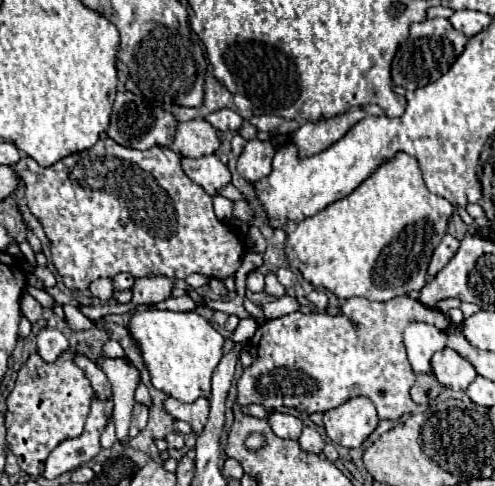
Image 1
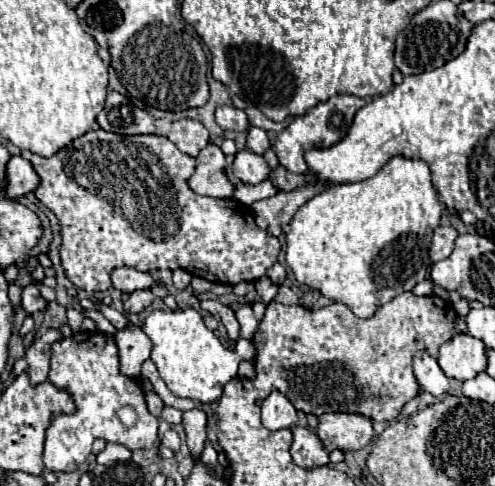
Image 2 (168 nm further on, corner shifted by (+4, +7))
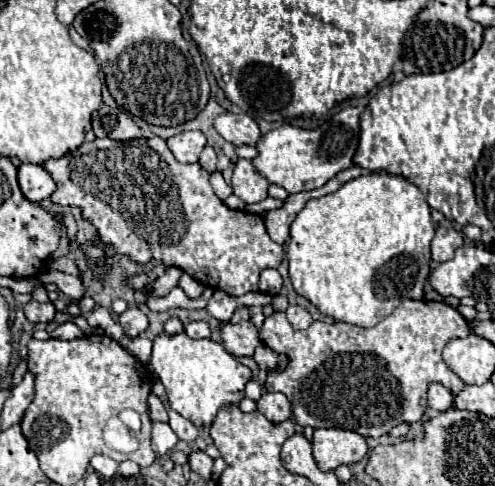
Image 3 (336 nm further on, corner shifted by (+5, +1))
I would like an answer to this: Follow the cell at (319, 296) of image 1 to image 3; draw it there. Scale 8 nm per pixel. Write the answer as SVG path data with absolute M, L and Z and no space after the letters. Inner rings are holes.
M293 305L293 307L287 309L287 319L295 329L307 329L313 323L311 313L305 307L299 307L299 305Z

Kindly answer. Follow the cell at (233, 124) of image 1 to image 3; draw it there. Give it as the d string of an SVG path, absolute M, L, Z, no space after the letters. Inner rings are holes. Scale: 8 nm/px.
M223 113L215 119L215 129L217 133L233 143L233 145L245 145L251 143L255 145L261 137L257 123L249 115L233 115L233 113Z

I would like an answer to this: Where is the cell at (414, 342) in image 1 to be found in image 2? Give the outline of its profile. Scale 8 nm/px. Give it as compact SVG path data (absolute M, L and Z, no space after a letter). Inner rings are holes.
M426 351L416 353L416 357L414 357L414 375L416 375L422 391L432 393L434 397L442 397L450 389L450 379L444 375L438 361L432 359Z

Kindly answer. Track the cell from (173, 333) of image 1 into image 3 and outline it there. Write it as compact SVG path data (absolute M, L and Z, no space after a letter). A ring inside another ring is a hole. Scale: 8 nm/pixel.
M185 331L177 335L157 335L147 369L165 385L171 407L197 427L209 425L223 405L239 403L245 397L245 383L251 379L251 369L227 353L221 343L191 339Z

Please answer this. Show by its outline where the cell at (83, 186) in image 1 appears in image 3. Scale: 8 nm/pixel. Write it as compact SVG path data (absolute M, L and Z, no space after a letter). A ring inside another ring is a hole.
M95 139L83 143L73 153L61 159L49 159L43 163L47 173L57 183L57 191L49 197L53 203L63 207L79 207L85 221L89 221L99 233L99 243L89 241L85 245L87 263L95 267L97 279L103 279L111 269L105 259L109 255L125 255L131 261L145 265L149 261L159 261L165 267L179 267L189 273L195 281L205 287L227 291L229 295L245 295L249 291L259 291L259 273L267 267L279 267L283 261L283 247L275 243L263 225L263 217L247 211L229 209L211 189L209 173L199 165L183 165L169 151L163 139Z

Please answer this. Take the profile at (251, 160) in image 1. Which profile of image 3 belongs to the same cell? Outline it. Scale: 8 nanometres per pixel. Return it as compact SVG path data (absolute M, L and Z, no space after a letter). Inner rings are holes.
M239 159L233 169L233 183L235 195L245 203L259 203L267 197L269 181L253 167L251 161Z

